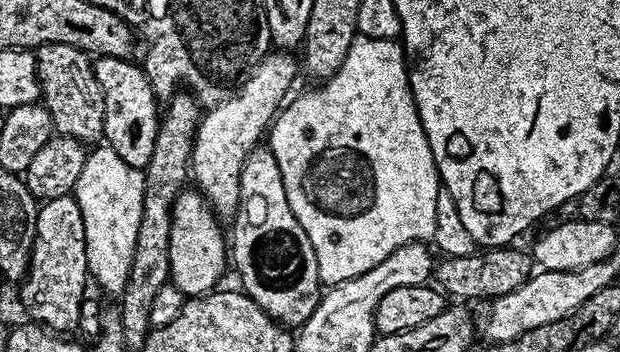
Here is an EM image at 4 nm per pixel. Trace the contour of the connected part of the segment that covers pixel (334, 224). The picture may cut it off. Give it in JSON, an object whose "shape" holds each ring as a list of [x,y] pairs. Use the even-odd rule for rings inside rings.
{"shape":[[[356,34],[335,76],[316,91],[293,99],[276,114],[269,128],[269,149],[281,169],[289,209],[301,221],[301,229],[317,253],[320,284],[349,281],[381,265],[401,245],[430,240],[441,180],[407,79],[402,42]]]}

